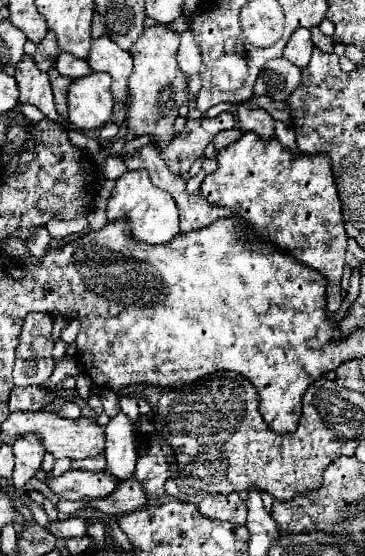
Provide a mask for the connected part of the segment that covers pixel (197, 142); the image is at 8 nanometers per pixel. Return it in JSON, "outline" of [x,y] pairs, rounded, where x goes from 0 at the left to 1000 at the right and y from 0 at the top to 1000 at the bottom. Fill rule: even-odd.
{"outline":[[[614,200],[586,214],[515,214],[510,228],[471,250],[471,257],[438,279],[466,300],[466,308],[477,308],[477,315],[504,315],[526,300],[526,293],[559,279],[564,261],[608,232],[636,232],[641,225],[647,214],[630,200]]]}

